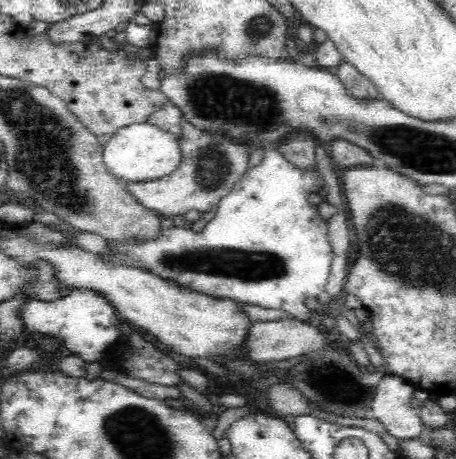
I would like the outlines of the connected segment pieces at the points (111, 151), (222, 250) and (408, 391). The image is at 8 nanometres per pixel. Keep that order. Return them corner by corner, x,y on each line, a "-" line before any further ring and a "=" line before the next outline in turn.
147,122
123,126
103,147
103,161
106,169
124,186
162,178
174,172
180,160
177,136
=
267,148
262,161
248,167
230,192
218,201
217,208
208,216
201,232
173,226
160,228
150,238
128,236
122,240
105,240
106,250
96,254
96,257
102,267
142,270
182,289
266,310
282,310
290,320
308,323
313,314
306,307
306,300
316,298
320,292
327,290
334,257
328,220
318,214
318,205
310,202
310,196
316,196
322,188
326,188
325,184
316,165
310,164
304,168
294,166
277,148
=
385,374
373,400
372,416
382,422
384,428
399,441
423,439
425,435
410,397
414,390
415,387
400,376

